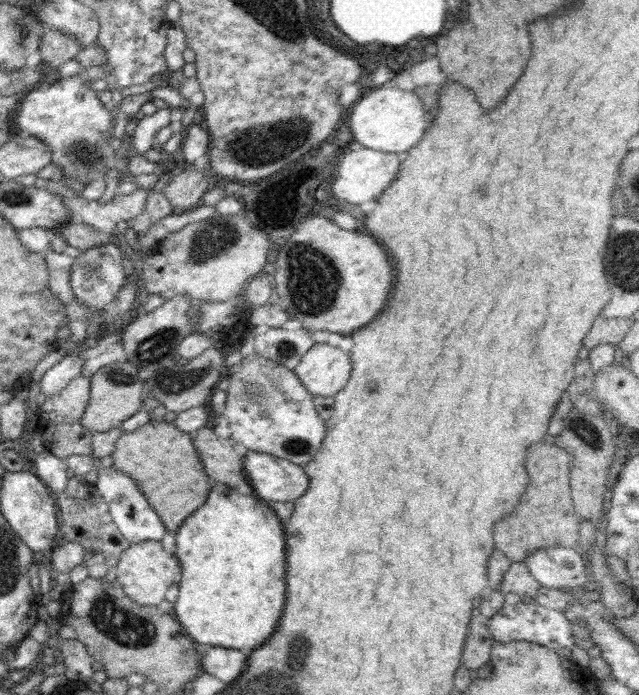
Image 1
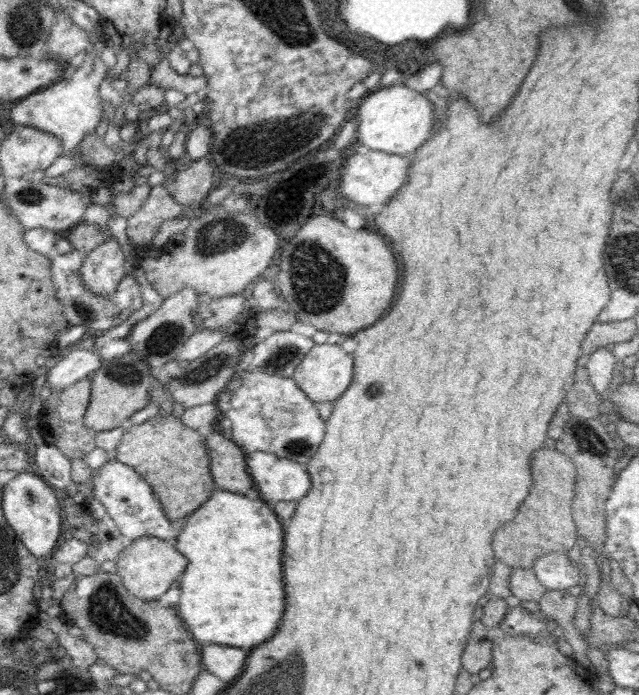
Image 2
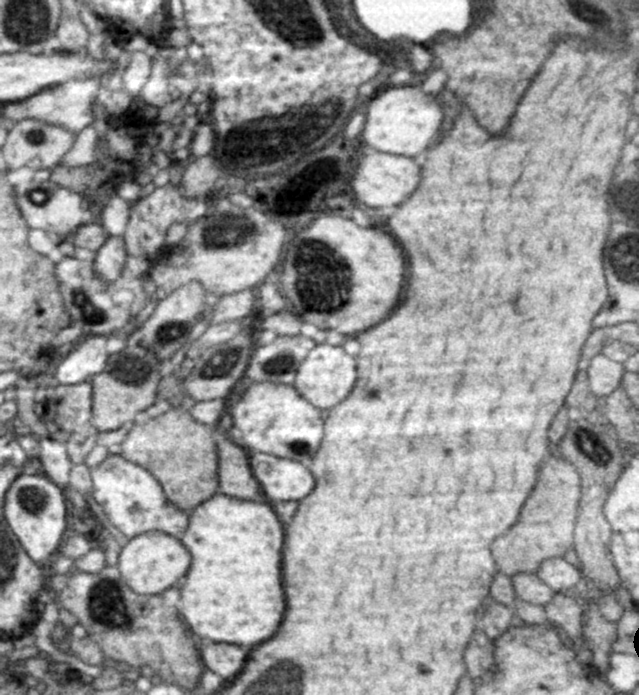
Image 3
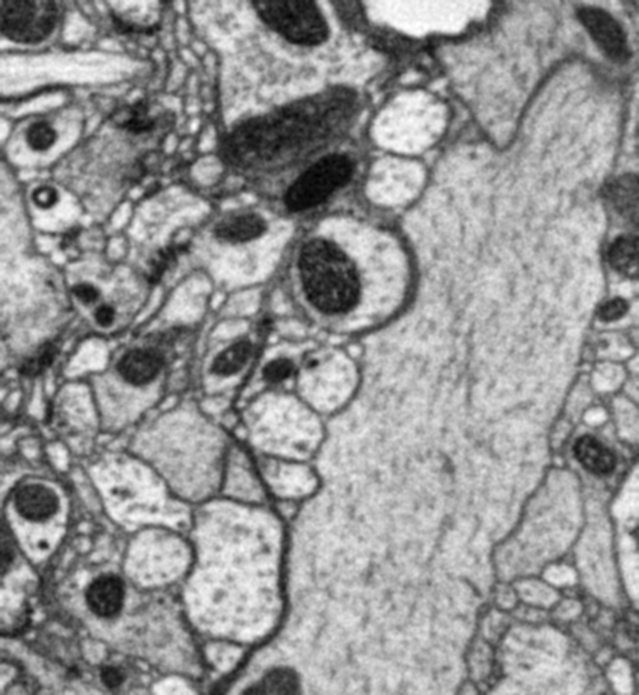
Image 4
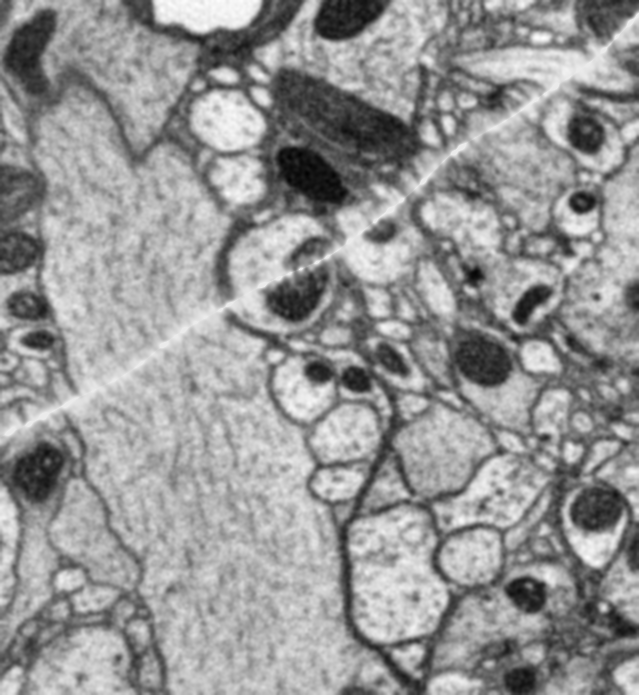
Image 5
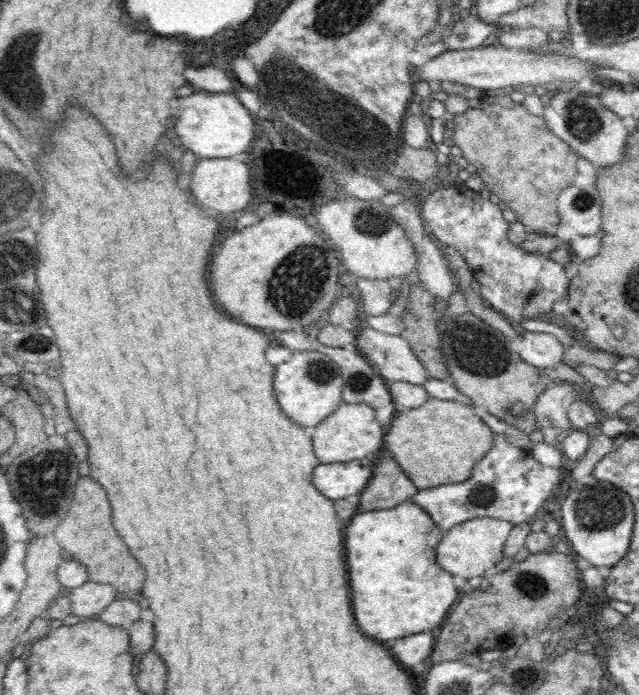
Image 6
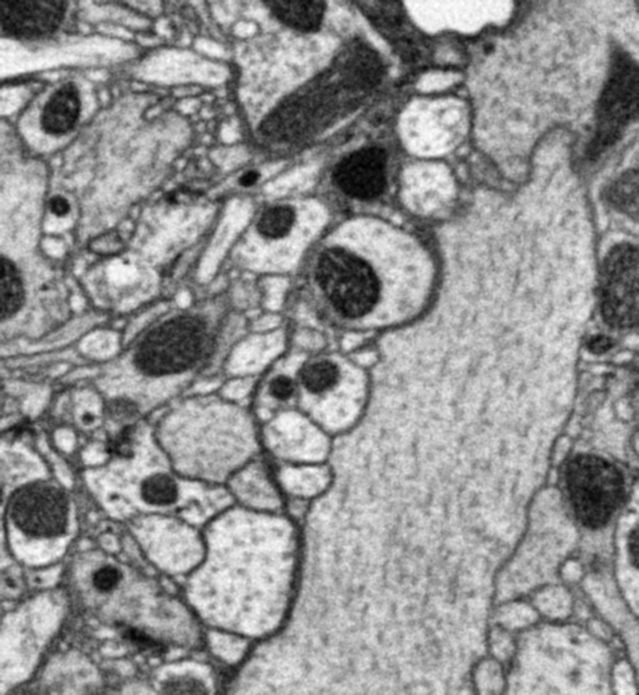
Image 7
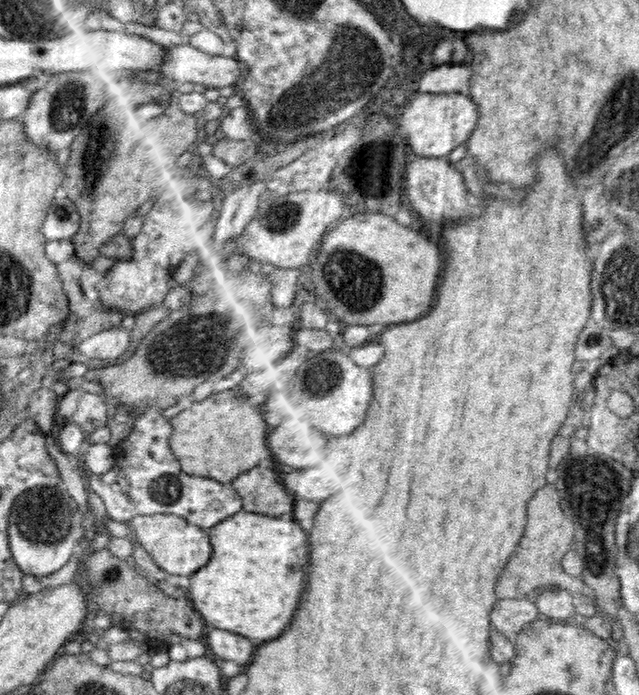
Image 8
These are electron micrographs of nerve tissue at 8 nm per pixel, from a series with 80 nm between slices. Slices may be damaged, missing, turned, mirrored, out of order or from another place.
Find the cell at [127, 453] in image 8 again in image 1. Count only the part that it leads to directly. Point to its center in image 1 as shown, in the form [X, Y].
[128, 506]

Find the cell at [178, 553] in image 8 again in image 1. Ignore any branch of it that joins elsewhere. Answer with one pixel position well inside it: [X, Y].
[146, 572]

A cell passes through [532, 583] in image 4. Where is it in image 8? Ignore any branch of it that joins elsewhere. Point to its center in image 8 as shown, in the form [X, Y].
[554, 605]

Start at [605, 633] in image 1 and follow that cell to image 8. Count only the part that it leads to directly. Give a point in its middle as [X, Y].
[632, 691]

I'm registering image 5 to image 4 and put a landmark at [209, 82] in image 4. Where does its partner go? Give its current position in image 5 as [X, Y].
[434, 78]

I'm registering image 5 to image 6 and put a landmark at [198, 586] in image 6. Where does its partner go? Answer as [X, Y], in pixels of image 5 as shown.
[193, 590]

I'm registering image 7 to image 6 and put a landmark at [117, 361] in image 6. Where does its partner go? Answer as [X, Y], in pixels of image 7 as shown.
[521, 361]

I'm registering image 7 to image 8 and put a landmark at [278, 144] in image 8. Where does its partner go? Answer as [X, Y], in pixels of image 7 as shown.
[280, 148]

